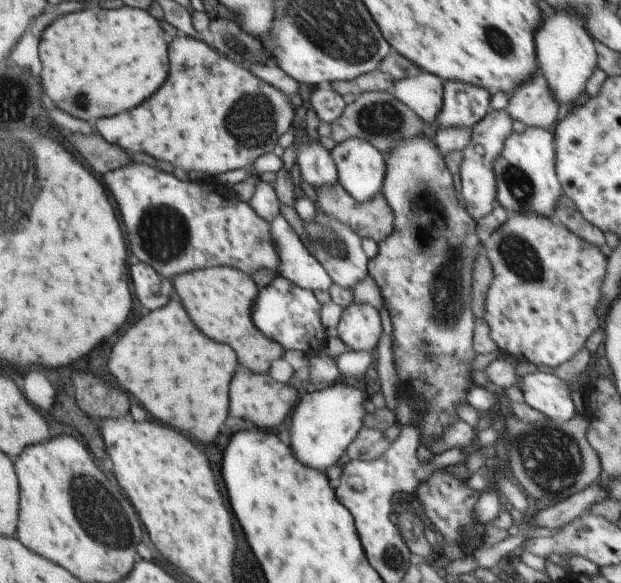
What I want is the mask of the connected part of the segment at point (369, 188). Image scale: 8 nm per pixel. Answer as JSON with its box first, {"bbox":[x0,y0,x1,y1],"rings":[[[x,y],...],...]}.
{"bbox":[331,137,385,203],"rings":[[[349,137],[331,151],[337,167],[337,179],[347,193],[360,203],[382,194],[385,179],[385,155],[371,143]]]}

